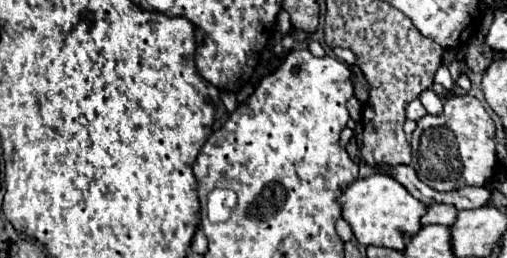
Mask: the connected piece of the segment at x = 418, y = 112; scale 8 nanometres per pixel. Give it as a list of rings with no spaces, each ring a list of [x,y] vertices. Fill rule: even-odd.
[[[415,99],[415,101],[411,101],[411,103],[407,105],[407,119],[417,121],[417,119],[421,119],[423,115],[427,115],[427,111],[425,111],[425,107],[421,105],[419,99]]]

